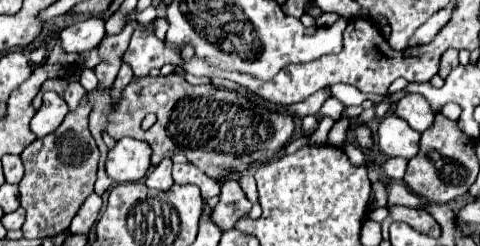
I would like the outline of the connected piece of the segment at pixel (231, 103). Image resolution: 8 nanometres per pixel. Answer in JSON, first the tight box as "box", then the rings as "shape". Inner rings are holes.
{"box":[88,74,294,196],"shape":[[[180,74],[156,78],[134,76],[132,82],[122,90],[114,110],[108,116],[104,116],[104,102],[112,102],[108,88],[90,90],[88,102],[92,104],[90,132],[101,154],[94,184],[94,192],[99,196],[113,184],[105,170],[108,148],[102,140],[102,130],[106,130],[114,140],[130,136],[148,142],[152,148],[152,164],[172,158],[174,154],[184,154],[196,168],[212,178],[224,176],[228,172],[240,172],[248,166],[260,166],[278,158],[294,132],[290,114],[276,114],[260,108],[244,92],[230,92],[212,84],[192,86]],[[148,112],[154,112],[158,120],[152,128],[142,130],[142,120]]]}

